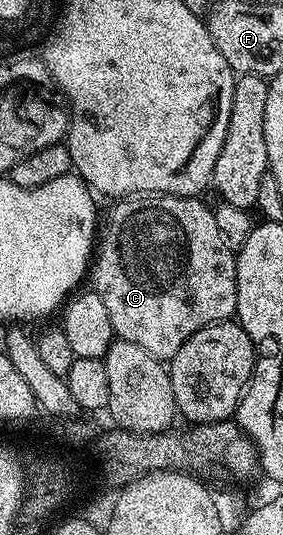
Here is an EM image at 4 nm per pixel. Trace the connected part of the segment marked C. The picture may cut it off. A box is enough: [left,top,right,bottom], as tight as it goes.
[91,194,237,362]

